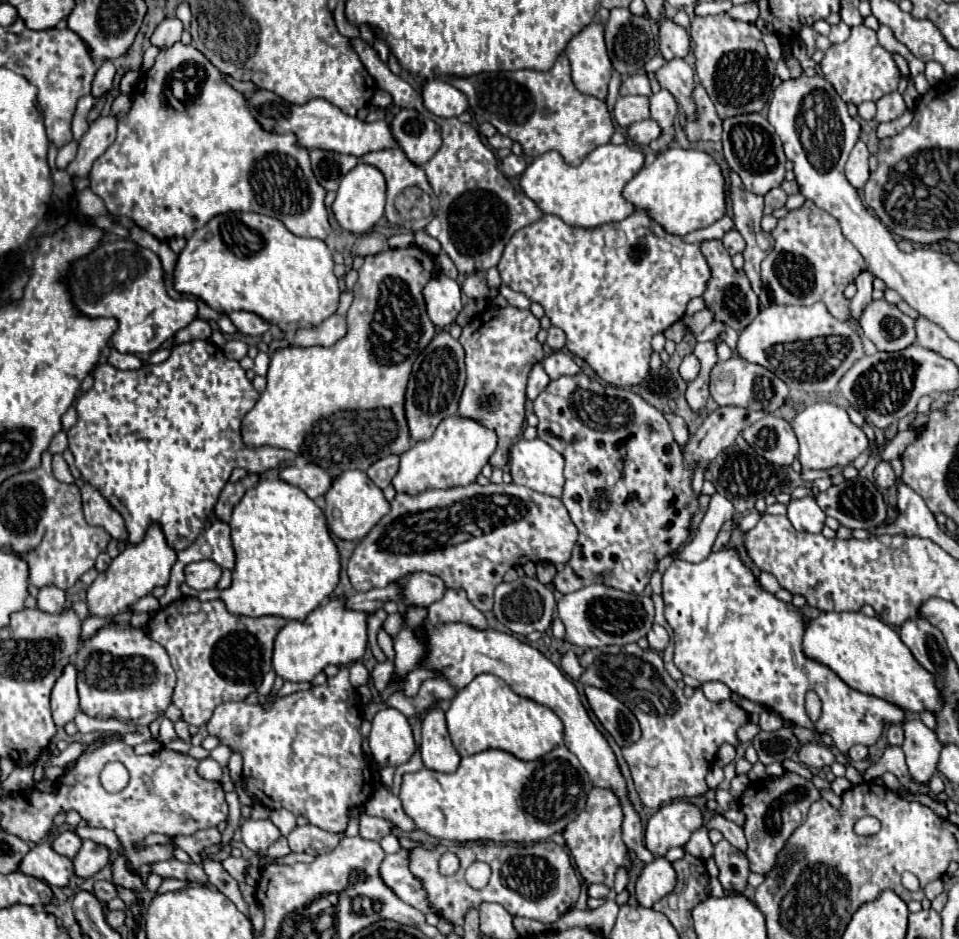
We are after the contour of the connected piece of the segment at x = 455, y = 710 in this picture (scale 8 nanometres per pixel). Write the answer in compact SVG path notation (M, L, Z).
M489 673L477 675L463 691L457 691L457 695L453 697L451 707L447 711L447 729L449 729L453 747L461 757L465 753L473 755L473 753L479 753L485 749L501 749L501 751L515 755L521 761L535 761L563 743L563 723L549 707L517 695L515 691L511 691L511 687L503 679L489 675Z

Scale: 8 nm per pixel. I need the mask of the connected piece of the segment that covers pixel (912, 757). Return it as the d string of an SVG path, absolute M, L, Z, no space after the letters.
M909 719L903 723L905 729L905 743L903 753L907 757L909 773L915 781L927 783L931 775L937 771L939 753L943 745L939 743L933 729L925 727L919 719Z

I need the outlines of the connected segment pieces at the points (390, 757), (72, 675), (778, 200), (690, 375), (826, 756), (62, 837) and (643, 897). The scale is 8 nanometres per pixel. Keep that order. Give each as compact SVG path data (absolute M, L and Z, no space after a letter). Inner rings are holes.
M393 707L377 711L371 721L369 747L371 757L377 761L379 767L401 765L409 761L415 753L415 741L409 719Z
M73 663L65 665L61 677L55 681L51 691L51 711L53 721L57 727L65 727L65 723L73 721L79 709L79 695L77 695L77 667Z
M775 187L773 191L769 191L765 195L765 215L773 213L775 209L783 207L785 205L785 199L787 199L787 193L781 189L781 187Z
M687 355L687 357L683 359L681 367L679 367L679 375L681 375L681 379L689 383L689 381L693 381L693 379L697 377L697 373L699 373L697 357L693 357L693 355Z
M819 741L815 743L805 743L801 749L799 749L799 761L811 769L821 769L821 767L827 767L835 761L833 753L829 747L821 745Z
M63 831L63 833L59 833L59 835L53 839L51 847L53 847L53 851L57 851L59 855L65 855L65 857L73 859L75 853L77 853L77 849L81 847L81 839L79 839L75 833L71 833L71 831Z
M659 857L649 863L635 883L635 899L641 907L651 907L655 901L671 893L675 885L675 873L667 859Z

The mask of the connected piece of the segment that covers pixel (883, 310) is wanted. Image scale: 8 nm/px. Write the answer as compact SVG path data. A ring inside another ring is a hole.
M885 299L871 301L861 313L861 331L879 351L905 349L915 341L915 321Z

